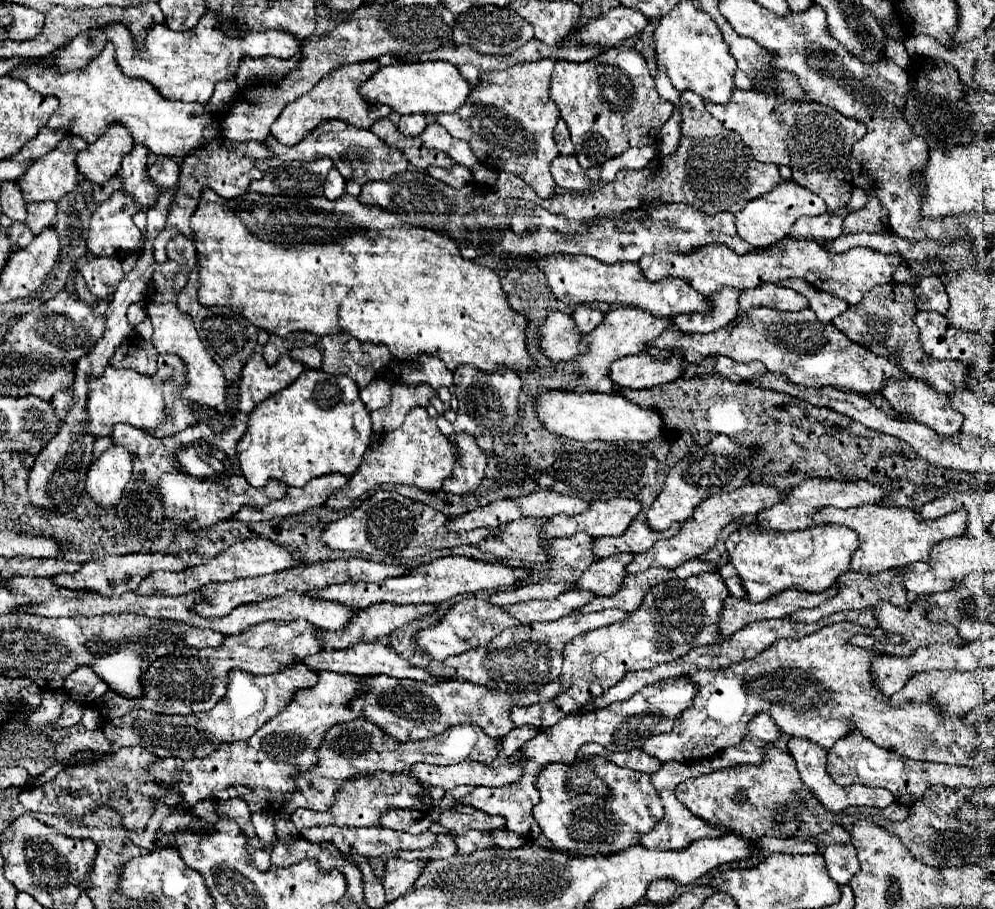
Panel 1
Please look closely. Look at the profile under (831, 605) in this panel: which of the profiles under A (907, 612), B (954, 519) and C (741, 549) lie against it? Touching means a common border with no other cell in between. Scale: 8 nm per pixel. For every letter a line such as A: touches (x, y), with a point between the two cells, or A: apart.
A: touches (891, 603)
B: touches (872, 573)
C: touches (840, 575)

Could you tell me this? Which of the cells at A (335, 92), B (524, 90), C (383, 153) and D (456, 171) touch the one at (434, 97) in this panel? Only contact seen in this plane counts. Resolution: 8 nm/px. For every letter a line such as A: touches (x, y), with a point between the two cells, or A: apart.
A: touches (368, 99)
B: touches (459, 108)
C: apart
D: apart

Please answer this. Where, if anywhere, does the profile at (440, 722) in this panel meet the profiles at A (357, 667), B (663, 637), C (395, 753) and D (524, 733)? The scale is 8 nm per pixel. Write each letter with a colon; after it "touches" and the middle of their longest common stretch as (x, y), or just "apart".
A: touches (400, 678)
B: touches (511, 717)
C: touches (430, 737)
D: touches (508, 733)

